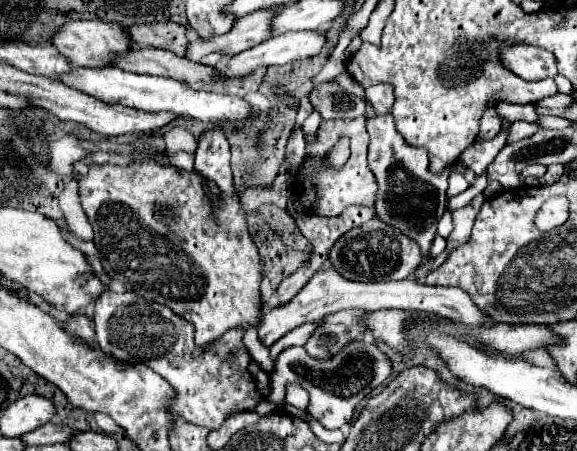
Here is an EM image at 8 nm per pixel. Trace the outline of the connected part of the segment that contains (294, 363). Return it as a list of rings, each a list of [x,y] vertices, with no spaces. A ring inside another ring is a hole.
[[[354,341],[348,345],[344,353],[338,353],[330,361],[312,359],[304,347],[290,347],[282,351],[276,359],[276,369],[270,375],[270,397],[268,401],[276,405],[284,405],[286,387],[290,383],[300,385],[310,393],[308,411],[318,417],[318,421],[326,429],[340,429],[350,423],[354,417],[354,409],[364,401],[374,389],[378,389],[386,377],[390,375],[390,363],[384,357],[382,349],[378,349],[370,341]]]

